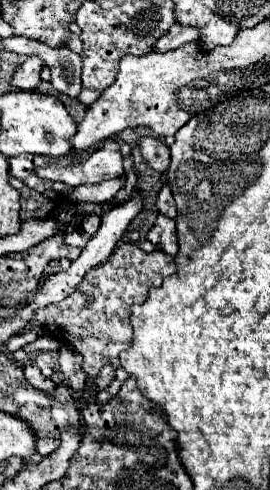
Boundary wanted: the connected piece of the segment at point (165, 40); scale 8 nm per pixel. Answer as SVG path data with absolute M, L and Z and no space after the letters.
M172 25L170 33L164 35L162 39L158 39L152 49L154 51L168 51L168 49L176 49L188 41L196 41L196 29L188 29L186 25Z

